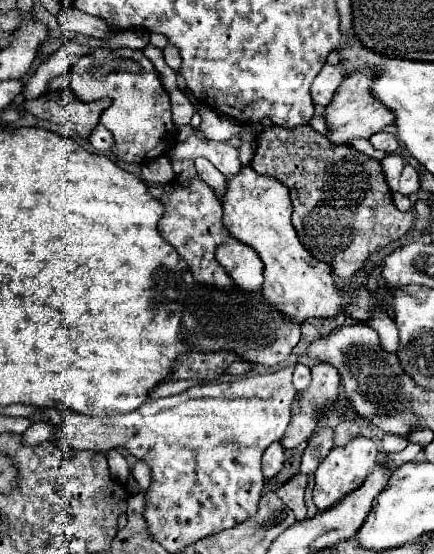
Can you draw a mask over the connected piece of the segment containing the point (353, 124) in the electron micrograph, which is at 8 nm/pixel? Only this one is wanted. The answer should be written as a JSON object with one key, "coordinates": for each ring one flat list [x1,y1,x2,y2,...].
{"coordinates":[[370,70,364,72,356,72,356,74,348,74,340,88,336,90,332,102,326,106,324,110,324,120,326,120,326,136,330,140,330,144,350,144,354,138,370,138,372,134,384,130,388,124,394,122,394,114,380,104,378,100,372,98,370,94]]}

